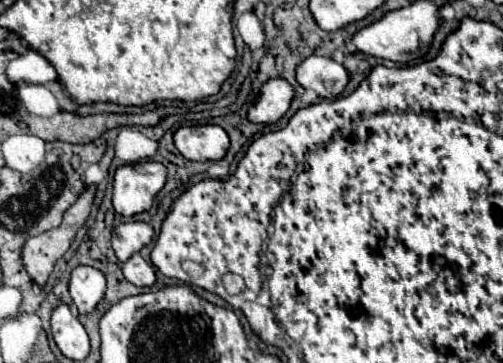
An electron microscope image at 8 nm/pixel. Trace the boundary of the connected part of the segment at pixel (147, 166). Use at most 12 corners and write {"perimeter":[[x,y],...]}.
{"perimeter":[[160,162],[124,164],[114,174],[118,214],[150,210],[166,184]]}

